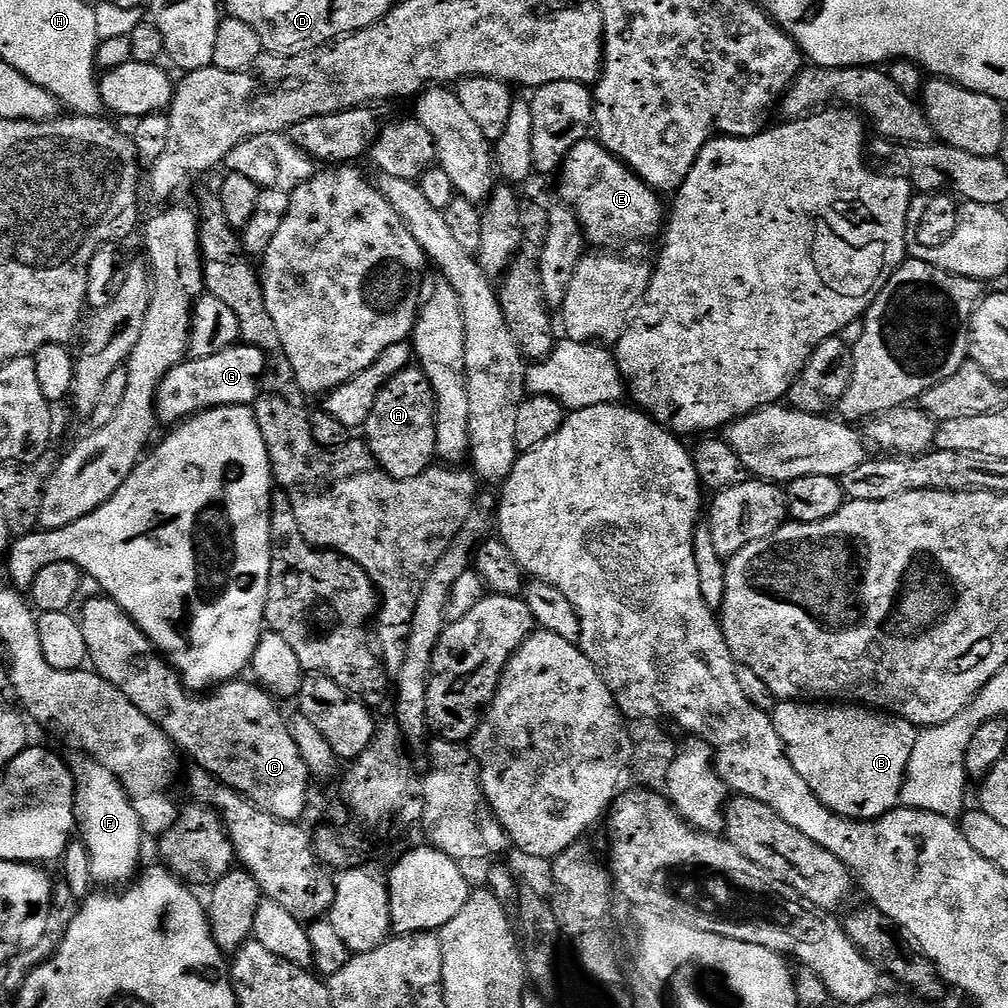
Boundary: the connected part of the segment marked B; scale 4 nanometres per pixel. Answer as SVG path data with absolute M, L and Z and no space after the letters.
M780 702L770 715L793 766L832 812L852 820L876 820L901 807L908 763L918 735L915 724L906 722L901 716L890 716L863 706L845 706L840 702Z

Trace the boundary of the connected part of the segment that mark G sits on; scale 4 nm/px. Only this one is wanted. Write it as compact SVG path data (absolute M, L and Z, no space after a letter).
M238 342L222 354L210 354L210 358L186 358L160 383L156 392L156 414L161 425L175 426L190 420L209 408L255 405L260 397L260 386L266 375L268 363L254 346Z

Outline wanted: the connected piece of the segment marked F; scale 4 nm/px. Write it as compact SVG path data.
M73 759L70 764L72 776L76 779L76 819L79 835L92 859L93 877L99 883L101 880L104 886L127 885L141 867L140 847L146 841L144 827L140 825L128 792L118 778L97 760L79 759Z

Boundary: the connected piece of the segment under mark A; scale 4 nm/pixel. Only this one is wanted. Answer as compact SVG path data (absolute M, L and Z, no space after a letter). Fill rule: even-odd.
M419 366L401 370L380 389L374 410L362 429L368 449L395 480L418 478L433 467L436 454L436 398L426 374Z

